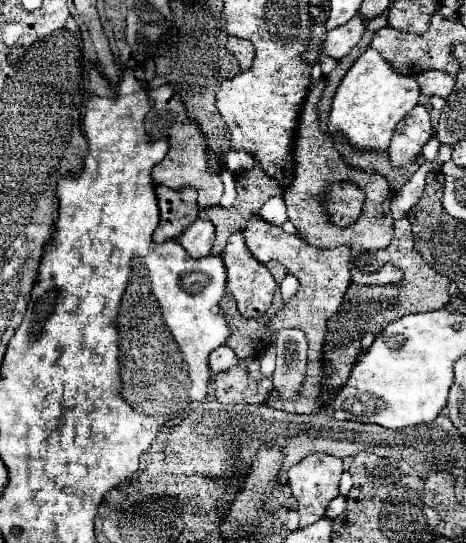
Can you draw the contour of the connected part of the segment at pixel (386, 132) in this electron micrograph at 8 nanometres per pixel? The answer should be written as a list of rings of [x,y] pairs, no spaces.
[[[367,49],[347,71],[337,93],[333,97],[333,107],[329,115],[331,135],[341,133],[355,147],[375,147],[387,149],[397,123],[417,105],[419,83],[411,75],[399,75],[375,49]]]

